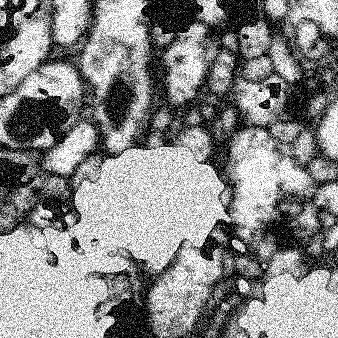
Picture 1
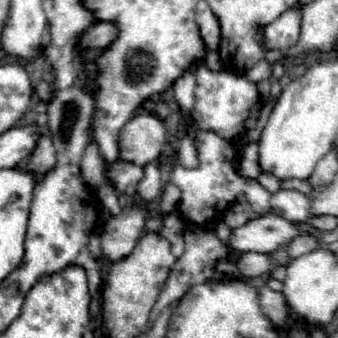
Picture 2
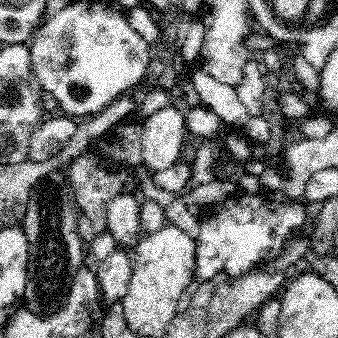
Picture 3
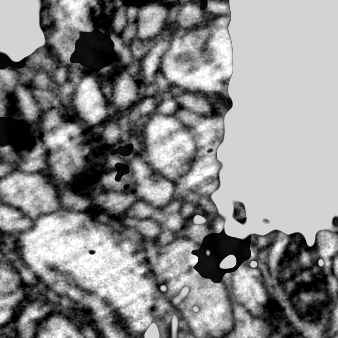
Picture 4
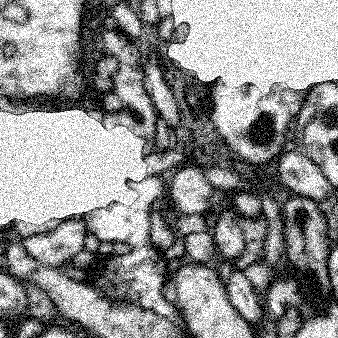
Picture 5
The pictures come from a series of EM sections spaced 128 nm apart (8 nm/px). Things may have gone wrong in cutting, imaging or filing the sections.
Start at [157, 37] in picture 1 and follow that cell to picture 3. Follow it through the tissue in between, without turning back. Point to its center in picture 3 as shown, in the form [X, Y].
[138, 18]

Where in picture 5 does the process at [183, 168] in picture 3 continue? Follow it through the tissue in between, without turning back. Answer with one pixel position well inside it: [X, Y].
[188, 225]

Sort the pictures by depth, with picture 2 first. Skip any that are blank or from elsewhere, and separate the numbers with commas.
2, 1, 5, 3, 4

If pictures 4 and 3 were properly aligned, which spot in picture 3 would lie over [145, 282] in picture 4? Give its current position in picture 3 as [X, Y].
[211, 265]

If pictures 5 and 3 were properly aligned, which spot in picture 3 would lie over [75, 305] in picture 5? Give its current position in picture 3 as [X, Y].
[289, 245]

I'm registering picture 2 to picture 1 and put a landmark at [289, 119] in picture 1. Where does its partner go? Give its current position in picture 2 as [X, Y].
[245, 119]

